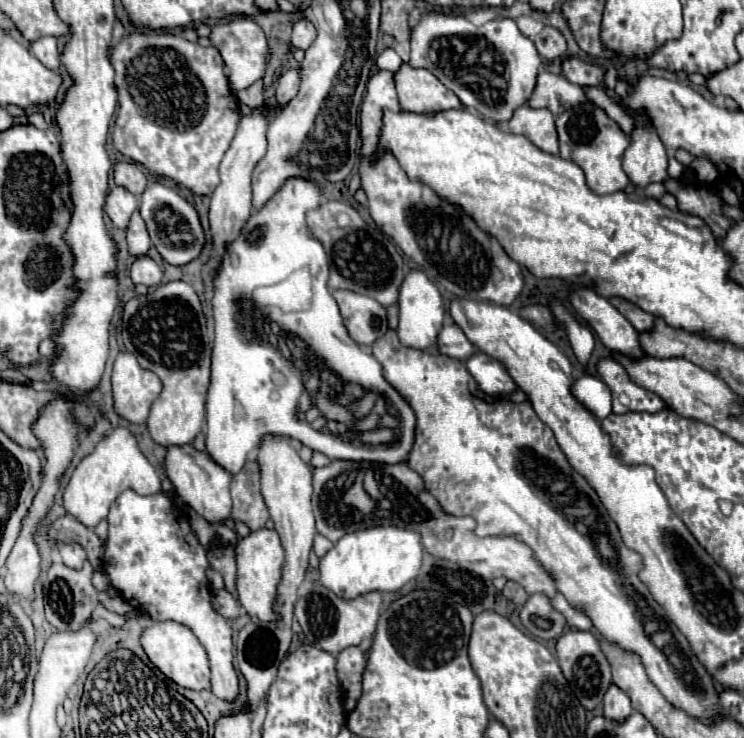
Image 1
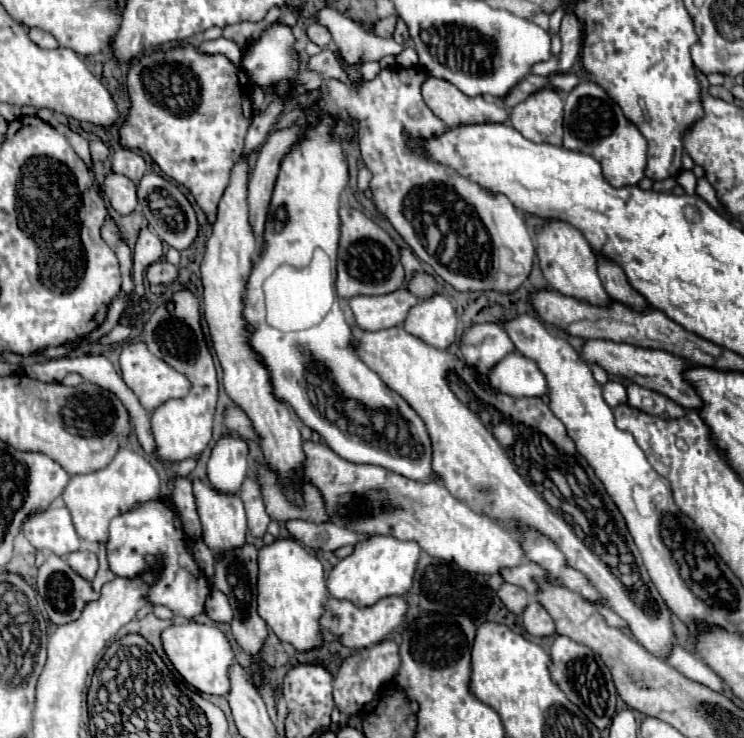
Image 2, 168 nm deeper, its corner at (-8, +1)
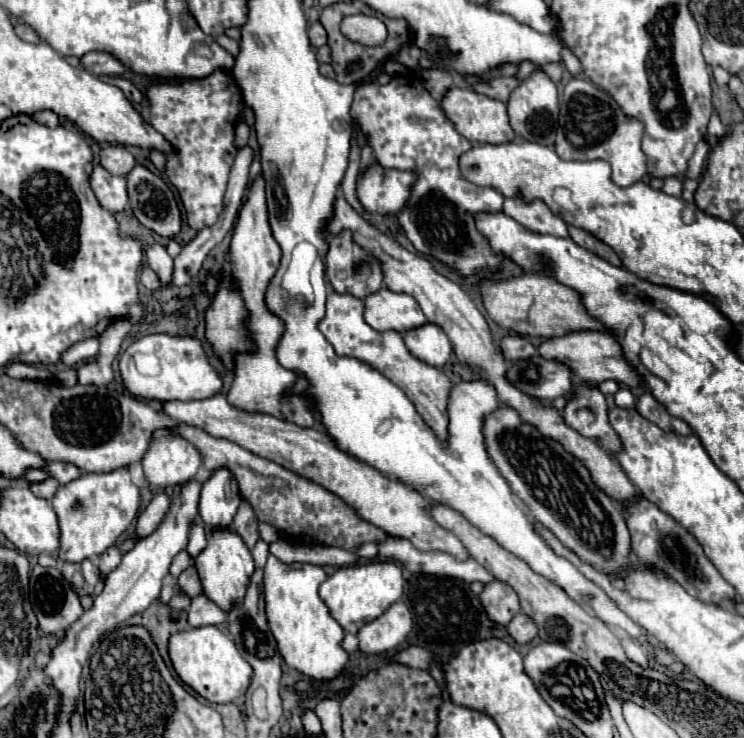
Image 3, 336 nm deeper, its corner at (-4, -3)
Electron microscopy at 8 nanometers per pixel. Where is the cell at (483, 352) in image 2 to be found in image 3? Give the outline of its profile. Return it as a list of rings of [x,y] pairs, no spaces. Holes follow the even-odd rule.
[[[506,335],[502,339],[502,351],[504,351],[506,359],[516,361],[516,359],[528,359],[528,357],[532,357],[536,353],[536,347],[526,337]]]

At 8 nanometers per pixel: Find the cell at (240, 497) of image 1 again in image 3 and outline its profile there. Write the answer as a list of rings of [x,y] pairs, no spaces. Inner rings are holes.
[[[246,501],[240,503],[240,509],[238,509],[236,517],[234,517],[232,529],[242,537],[242,541],[246,543],[248,549],[254,549],[256,541],[260,539],[260,535],[258,535],[258,519],[254,517],[254,511]]]

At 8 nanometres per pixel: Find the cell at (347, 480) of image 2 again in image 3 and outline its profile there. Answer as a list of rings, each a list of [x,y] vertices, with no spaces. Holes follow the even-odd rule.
[[[220,393],[198,401],[164,401],[162,409],[176,421],[204,429],[214,437],[222,437],[232,443],[238,443],[240,447],[260,457],[270,459],[326,487],[328,491],[336,493],[342,501],[346,501],[350,507],[354,507],[362,519],[370,521],[376,527],[382,527],[392,537],[404,537],[422,551],[438,549],[452,553],[458,559],[470,557],[466,553],[466,547],[458,541],[458,537],[454,537],[454,533],[442,529],[436,521],[432,521],[426,515],[426,505],[430,505],[430,501],[422,493],[400,481],[386,477],[384,473],[370,467],[368,463],[338,449],[334,439],[326,431],[298,427],[290,421],[278,421],[276,417],[262,413],[242,413],[240,409],[234,409]]]

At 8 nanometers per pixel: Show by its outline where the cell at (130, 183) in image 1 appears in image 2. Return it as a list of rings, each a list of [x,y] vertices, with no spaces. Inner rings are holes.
[[[116,149],[112,159],[112,171],[118,175],[126,175],[138,183],[146,173],[146,161],[130,149]]]

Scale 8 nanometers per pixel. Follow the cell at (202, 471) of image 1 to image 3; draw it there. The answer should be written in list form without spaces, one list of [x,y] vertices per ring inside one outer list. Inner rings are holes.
[[[218,529],[212,535],[208,535],[206,549],[196,557],[196,569],[200,573],[204,595],[210,601],[214,601],[224,613],[230,613],[234,605],[244,601],[250,577],[254,573],[254,561],[250,549],[232,529]]]

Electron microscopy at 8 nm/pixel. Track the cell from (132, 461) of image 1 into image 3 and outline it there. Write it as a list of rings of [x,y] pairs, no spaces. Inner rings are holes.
[[[116,469],[110,473],[100,473],[100,475],[82,475],[78,481],[72,481],[68,485],[62,485],[58,493],[52,499],[52,507],[58,517],[58,527],[60,527],[60,549],[58,549],[58,559],[68,561],[68,563],[78,563],[84,559],[90,559],[92,555],[102,555],[108,547],[116,543],[116,539],[128,529],[132,519],[138,513],[140,507],[140,491],[138,487],[130,481],[128,469]],[[74,503],[80,503],[80,507],[72,507]]]

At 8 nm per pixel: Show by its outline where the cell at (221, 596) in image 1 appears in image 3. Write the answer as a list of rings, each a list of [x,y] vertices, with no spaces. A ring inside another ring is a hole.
[[[198,595],[192,599],[192,605],[188,609],[190,627],[202,627],[202,625],[222,627],[224,623],[226,623],[226,615],[206,595]]]

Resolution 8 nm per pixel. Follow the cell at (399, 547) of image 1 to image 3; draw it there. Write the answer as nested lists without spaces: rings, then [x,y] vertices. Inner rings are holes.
[[[370,561],[350,567],[340,567],[320,585],[320,597],[326,603],[330,615],[342,625],[346,633],[356,635],[360,627],[380,617],[392,603],[402,597],[402,571],[394,561]]]

